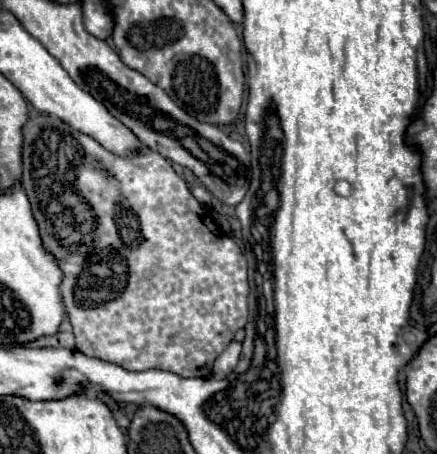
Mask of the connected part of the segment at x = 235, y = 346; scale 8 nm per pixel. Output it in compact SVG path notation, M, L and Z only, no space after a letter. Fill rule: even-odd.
M232 342L216 360L214 364L214 370L212 370L212 376L216 380L224 380L224 376L228 376L232 372L232 368L236 368L238 364L238 358L240 358L240 350L242 350L242 344L240 342Z

